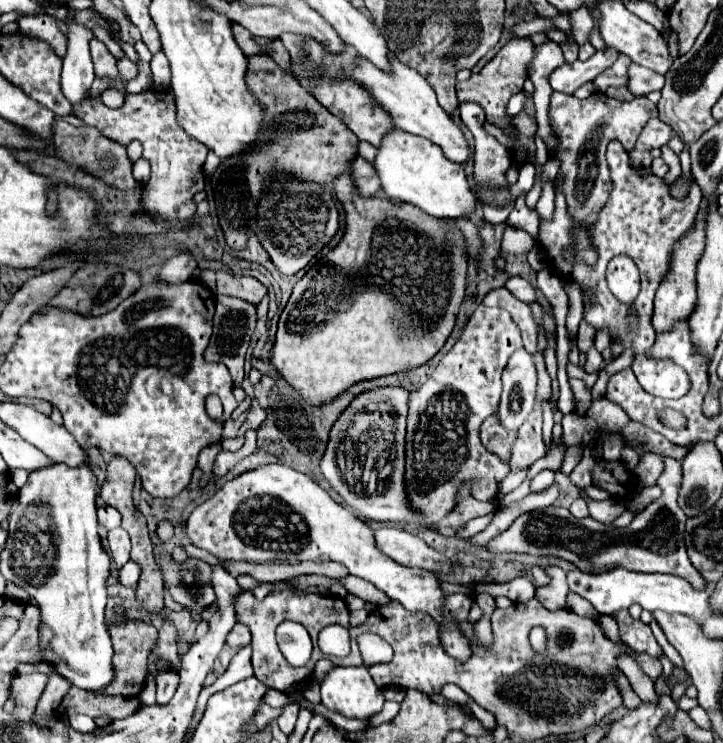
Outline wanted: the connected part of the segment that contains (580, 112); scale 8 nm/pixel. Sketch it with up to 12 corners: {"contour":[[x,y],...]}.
{"contour":[[599,92],[551,94],[575,260],[597,262],[587,228],[613,186],[607,144],[631,150],[657,106]]}

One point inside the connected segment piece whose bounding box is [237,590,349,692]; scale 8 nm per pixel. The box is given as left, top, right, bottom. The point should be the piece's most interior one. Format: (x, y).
(314, 611)

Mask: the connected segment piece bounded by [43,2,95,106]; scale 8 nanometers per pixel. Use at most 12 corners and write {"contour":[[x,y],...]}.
{"contour":[[43,2],[67,26],[61,88],[77,106],[95,80],[89,54],[93,32],[65,4]]}

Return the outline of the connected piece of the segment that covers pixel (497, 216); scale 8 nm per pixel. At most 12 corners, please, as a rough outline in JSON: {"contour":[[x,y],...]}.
{"contour":[[515,202],[507,208],[495,208],[483,204],[485,220],[491,224],[501,224],[511,214]]}

